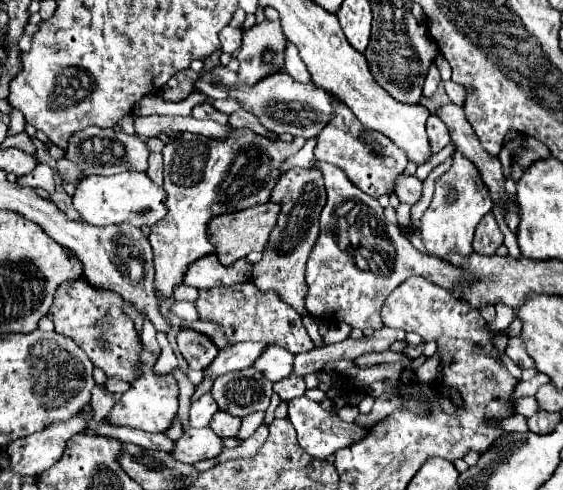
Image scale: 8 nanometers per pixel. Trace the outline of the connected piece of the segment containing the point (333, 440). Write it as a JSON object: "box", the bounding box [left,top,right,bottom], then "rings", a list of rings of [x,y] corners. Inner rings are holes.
{"box":[287,396,369,458],"rings":[[[297,396],[297,398],[289,400],[287,406],[289,406],[289,420],[293,422],[293,426],[297,426],[299,446],[301,446],[307,454],[311,454],[313,458],[327,458],[327,456],[331,456],[335,450],[345,448],[345,446],[349,446],[349,444],[365,438],[367,432],[369,432],[367,428],[361,428],[361,426],[357,426],[355,422],[353,422],[353,424],[343,422],[337,414],[323,410],[323,408],[319,406],[319,402],[309,400],[307,396]]]}

